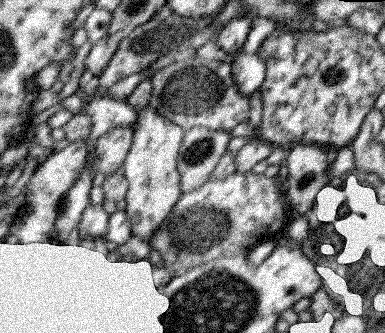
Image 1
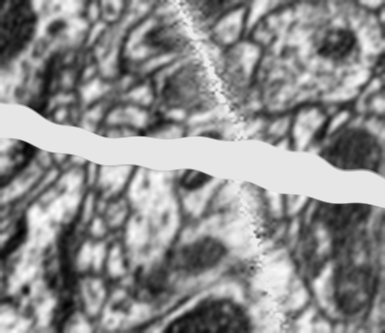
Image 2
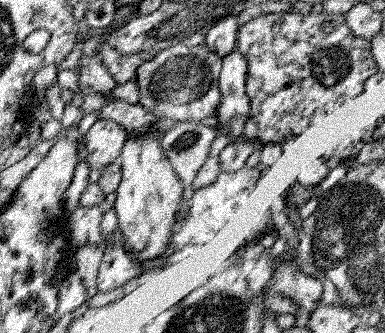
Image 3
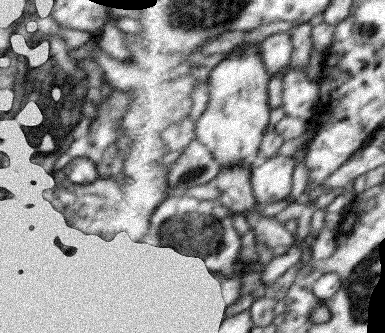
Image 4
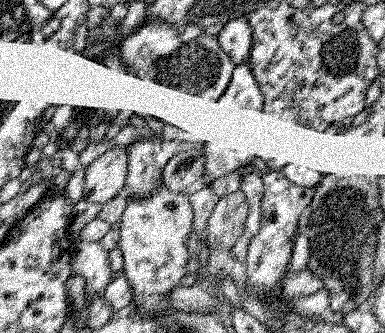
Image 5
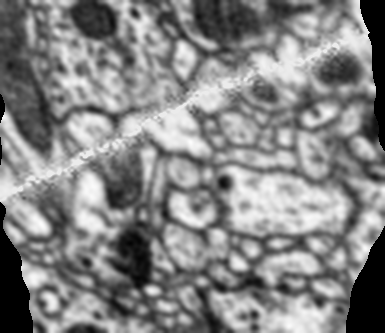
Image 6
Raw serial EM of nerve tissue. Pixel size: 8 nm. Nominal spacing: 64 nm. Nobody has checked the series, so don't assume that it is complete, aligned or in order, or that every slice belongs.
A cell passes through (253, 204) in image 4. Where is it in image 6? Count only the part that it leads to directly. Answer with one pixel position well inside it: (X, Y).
(198, 209)

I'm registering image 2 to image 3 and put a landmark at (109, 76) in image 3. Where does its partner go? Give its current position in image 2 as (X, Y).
(123, 78)

